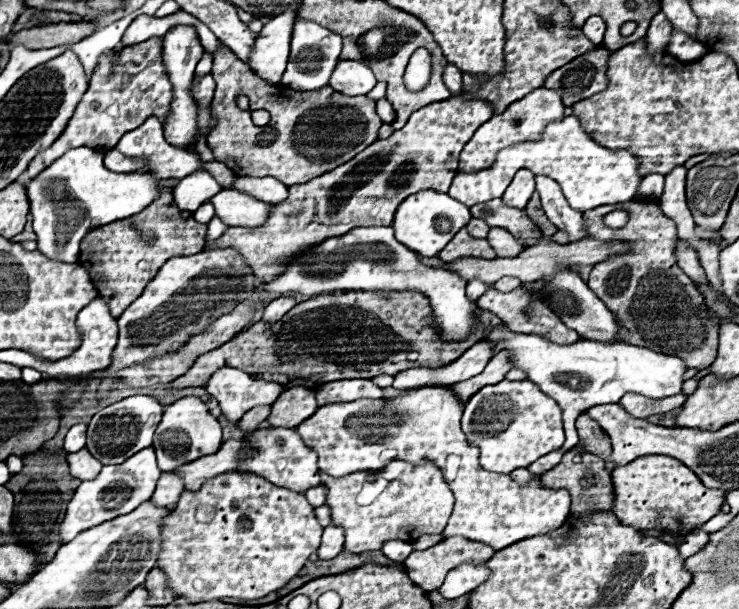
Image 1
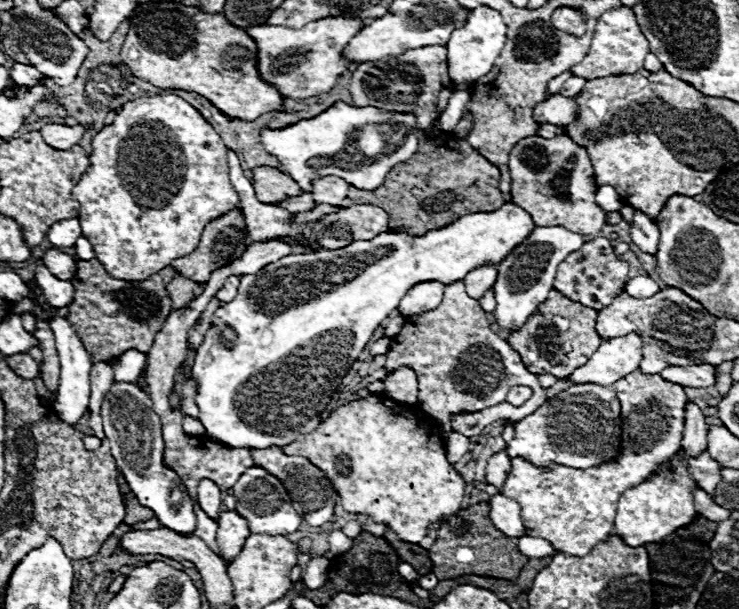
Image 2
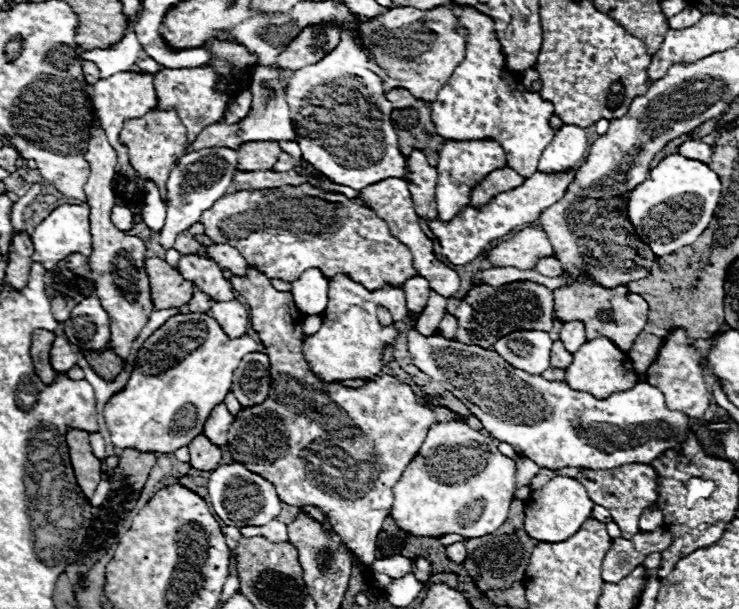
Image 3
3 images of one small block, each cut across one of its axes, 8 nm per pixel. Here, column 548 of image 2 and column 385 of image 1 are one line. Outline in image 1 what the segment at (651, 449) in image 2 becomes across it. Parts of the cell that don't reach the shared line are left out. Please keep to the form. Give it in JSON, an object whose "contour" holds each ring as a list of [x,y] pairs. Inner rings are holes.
{"contour":[[[392,460],[386,466],[386,470],[352,472],[344,478],[332,478],[322,472],[322,484],[328,486],[328,508],[330,508],[332,524],[344,528],[344,536],[346,536],[344,550],[348,550],[352,554],[380,550],[380,544],[384,544],[384,540],[414,542],[422,534],[440,534],[440,532],[444,532],[450,512],[454,508],[452,490],[444,482],[440,468],[430,462],[422,464],[422,466],[412,466],[410,462]]]}

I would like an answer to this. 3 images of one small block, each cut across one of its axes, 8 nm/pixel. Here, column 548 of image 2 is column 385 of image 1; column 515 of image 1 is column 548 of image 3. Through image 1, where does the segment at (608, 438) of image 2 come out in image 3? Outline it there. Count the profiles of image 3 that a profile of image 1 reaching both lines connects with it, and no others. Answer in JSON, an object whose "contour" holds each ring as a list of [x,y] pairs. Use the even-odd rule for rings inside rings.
{"contour":[[[554,476],[550,482],[546,482],[546,486],[542,486],[540,490],[532,490],[530,496],[524,500],[524,530],[538,542],[564,542],[580,530],[584,520],[590,518],[592,506],[594,502],[588,498],[586,488],[578,480],[570,476]]]}

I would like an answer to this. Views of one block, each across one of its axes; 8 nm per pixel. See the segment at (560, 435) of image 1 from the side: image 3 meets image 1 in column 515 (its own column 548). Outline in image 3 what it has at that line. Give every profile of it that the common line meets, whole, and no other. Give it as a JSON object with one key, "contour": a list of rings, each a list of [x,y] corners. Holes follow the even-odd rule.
{"contour":[[[416,330],[408,334],[408,350],[412,364],[428,374],[432,380],[440,382],[446,390],[450,390],[460,402],[468,406],[472,414],[482,422],[482,426],[490,432],[492,438],[500,442],[508,442],[520,456],[530,458],[540,468],[558,470],[558,468],[590,468],[590,470],[606,470],[622,464],[638,462],[650,464],[662,452],[676,448],[686,440],[686,430],[690,426],[690,418],[682,412],[668,410],[664,406],[664,394],[646,382],[636,382],[634,388],[626,392],[616,392],[606,400],[598,400],[588,392],[572,390],[566,382],[550,382],[542,376],[532,376],[510,366],[502,360],[494,350],[484,350],[478,346],[458,344],[456,340],[448,340],[444,336],[422,336]]]}

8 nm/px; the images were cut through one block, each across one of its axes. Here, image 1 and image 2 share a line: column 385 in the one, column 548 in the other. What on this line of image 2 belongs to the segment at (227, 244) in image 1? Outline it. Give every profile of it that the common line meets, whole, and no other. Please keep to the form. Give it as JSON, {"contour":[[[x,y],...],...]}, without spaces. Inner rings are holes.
{"contour":[[[560,134],[556,138],[538,138],[538,136],[528,136],[520,140],[508,158],[508,168],[510,168],[510,178],[512,178],[512,202],[518,204],[520,208],[526,208],[530,212],[532,220],[538,226],[564,226],[568,230],[574,230],[578,234],[590,236],[602,230],[604,226],[604,210],[596,204],[596,180],[594,180],[594,170],[592,162],[586,154],[586,150],[578,144],[574,144],[568,136]]]}

